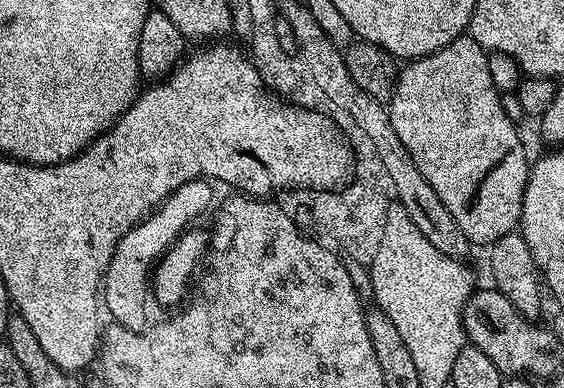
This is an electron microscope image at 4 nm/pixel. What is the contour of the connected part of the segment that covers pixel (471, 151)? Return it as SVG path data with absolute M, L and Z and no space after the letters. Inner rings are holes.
M469 35L457 37L455 41L440 47L440 51L436 51L432 55L407 60L401 66L394 94L388 102L390 122L392 127L397 127L398 133L402 134L404 147L408 151L408 155L412 155L412 163L416 163L416 167L420 167L420 175L424 175L424 179L428 179L428 183L432 183L432 191L436 191L436 195L440 195L440 203L444 203L444 207L448 207L448 215L452 215L452 219L456 219L460 231L464 231L464 235L475 246L483 245L483 247L493 245L496 239L513 233L519 228L522 220L526 181L530 178L532 168L531 158L526 158L526 149L522 146L521 139L518 138L519 126L511 121L508 114L505 113L502 105L503 94L498 93L497 87L494 86L494 73L490 70L489 59L491 60L487 50L482 49L480 43L476 43L476 39L472 39Z

